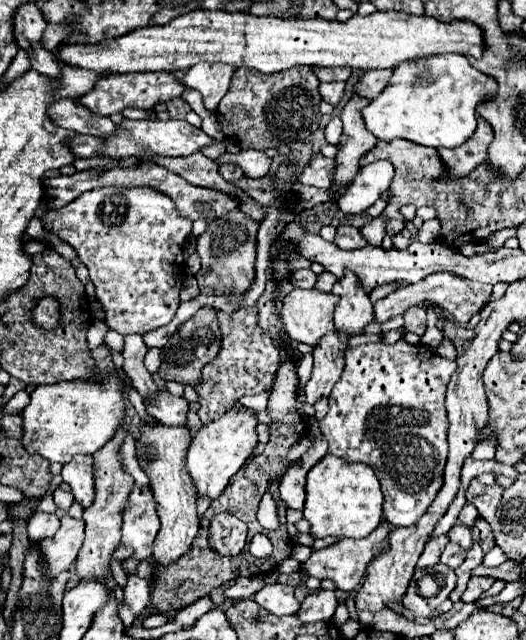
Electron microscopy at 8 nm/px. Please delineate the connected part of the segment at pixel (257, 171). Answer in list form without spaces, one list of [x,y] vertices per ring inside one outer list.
[[[244,149],[244,151],[240,151],[238,155],[222,153],[222,155],[216,159],[216,163],[236,163],[236,165],[240,165],[240,167],[244,169],[244,173],[246,173],[248,177],[258,179],[258,177],[268,175],[272,159],[270,159],[270,157],[266,157],[266,153],[264,153],[264,151]]]

